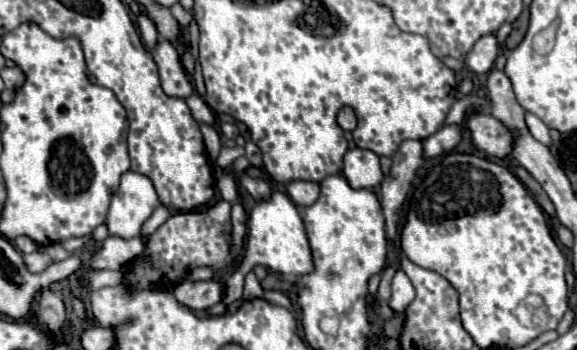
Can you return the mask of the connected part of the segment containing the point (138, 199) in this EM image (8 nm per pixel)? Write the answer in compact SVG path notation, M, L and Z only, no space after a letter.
M127 171L121 177L119 189L113 193L107 211L105 225L109 229L109 235L121 239L139 237L143 223L151 217L157 205L159 199L151 181L141 173Z

